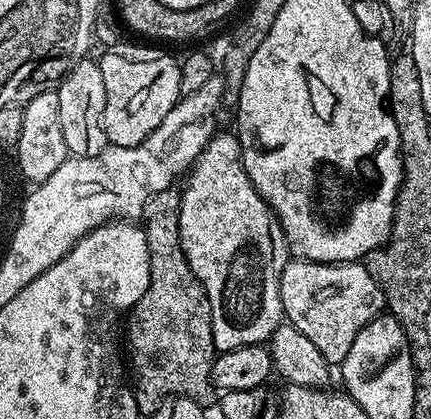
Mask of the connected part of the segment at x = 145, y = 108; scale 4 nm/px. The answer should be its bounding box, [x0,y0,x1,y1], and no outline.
[98,43,180,147]

